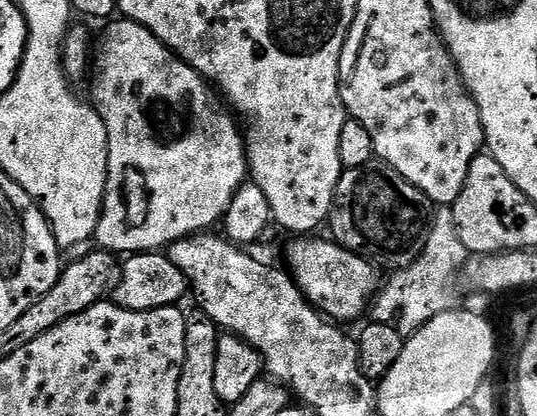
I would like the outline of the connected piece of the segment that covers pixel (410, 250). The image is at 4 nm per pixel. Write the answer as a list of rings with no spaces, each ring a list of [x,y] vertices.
[[[375,158],[364,166],[343,171],[334,191],[334,205],[330,207],[329,235],[334,243],[339,244],[347,252],[354,252],[375,266],[390,268],[389,270],[407,268],[409,264],[416,262],[416,258],[420,258],[424,246],[428,246],[428,234],[434,221],[434,213],[435,209],[429,198],[419,188],[412,186],[412,182],[408,182],[396,170]]]

